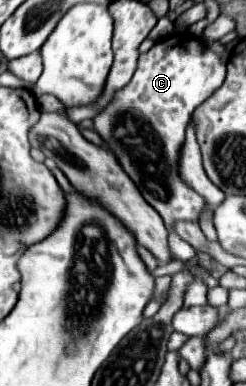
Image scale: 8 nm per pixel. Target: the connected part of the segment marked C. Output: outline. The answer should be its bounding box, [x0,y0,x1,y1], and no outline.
[93,33,225,259]

